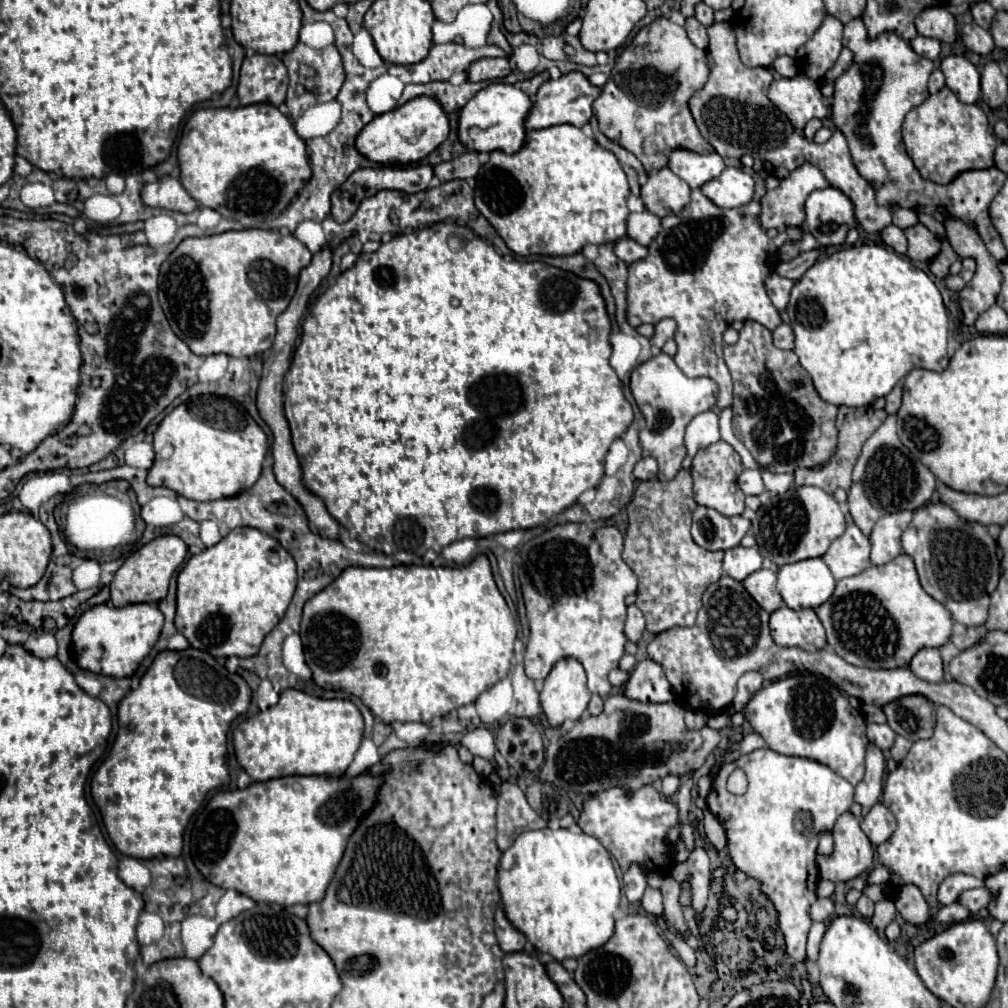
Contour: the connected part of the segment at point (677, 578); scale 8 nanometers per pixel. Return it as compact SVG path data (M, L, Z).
M690 468L680 470L674 480L640 482L628 504L628 532L624 540L624 562L638 576L636 606L644 612L646 628L654 634L674 626L692 626L702 606L702 594L710 582L722 576L722 552L708 552L694 544L690 522L696 504L692 500Z

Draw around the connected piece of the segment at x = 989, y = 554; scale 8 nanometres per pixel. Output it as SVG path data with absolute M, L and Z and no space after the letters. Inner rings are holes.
M936 502L926 504L914 512L914 524L932 526L930 548L932 548L932 568L938 578L938 586L956 602L978 600L978 616L988 616L988 600L998 586L998 558L996 540L988 534L982 524L962 520L950 506Z

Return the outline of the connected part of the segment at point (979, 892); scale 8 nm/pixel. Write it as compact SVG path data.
M984 886L982 888L972 888L972 890L966 890L962 892L962 896L958 896L956 902L960 904L966 904L966 908L970 908L972 914L976 914L978 910L986 908L986 904L992 900L992 894L990 890L986 890Z

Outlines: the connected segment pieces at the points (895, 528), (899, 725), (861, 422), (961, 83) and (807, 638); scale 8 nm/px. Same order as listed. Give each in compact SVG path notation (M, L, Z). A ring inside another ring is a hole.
M894 512L890 516L882 516L872 534L872 564L886 564L902 554L900 536L912 520L912 512Z
M902 696L902 700L884 704L882 710L888 718L888 726L910 742L932 736L934 704L924 696Z
M840 406L838 410L838 420L836 420L836 426L840 428L840 444L838 444L838 450L836 454L830 458L830 462L822 468L822 470L802 470L798 468L794 472L794 486L818 486L822 490L826 490L828 494L832 494L836 488L844 488L848 490L852 486L852 468L862 452L862 446L864 442L874 434L874 430L886 420L886 412L884 410L876 410L872 406L864 406L864 408L848 408L848 406Z
M950 54L942 60L946 86L964 104L976 104L980 98L980 72L965 55Z
M778 608L770 614L770 632L774 642L786 648L796 646L808 652L818 652L828 646L824 626L812 608Z

